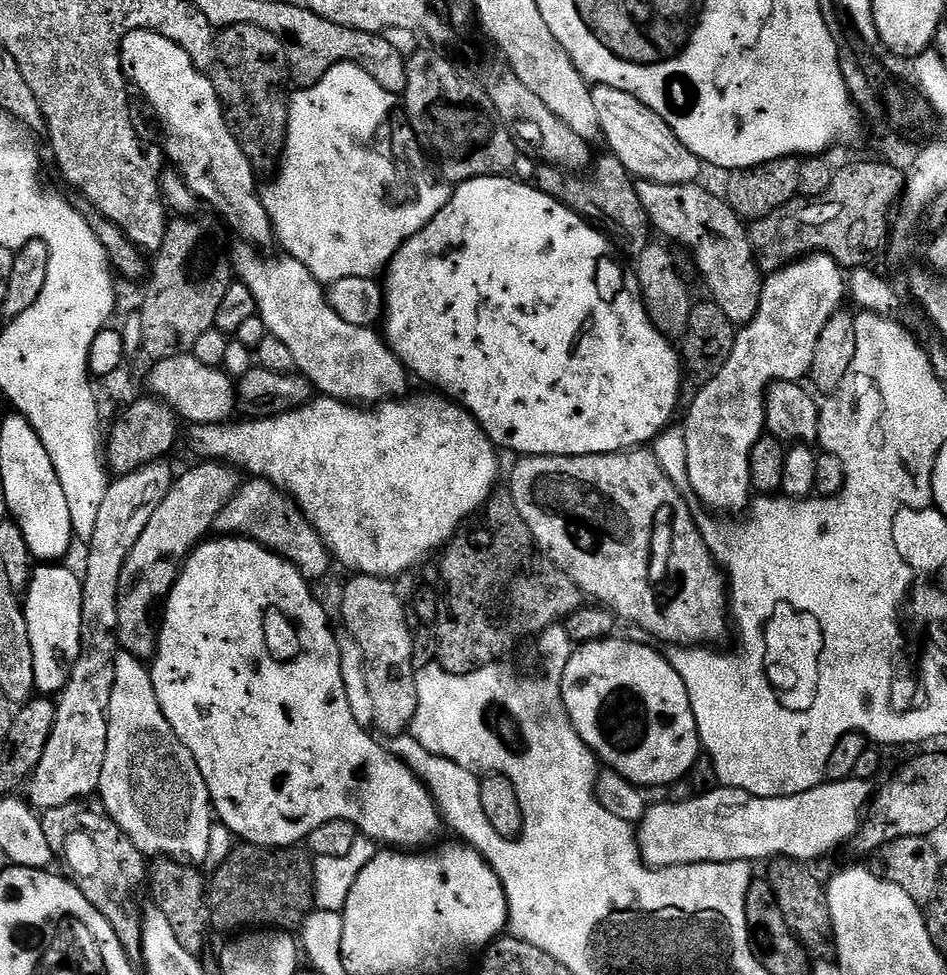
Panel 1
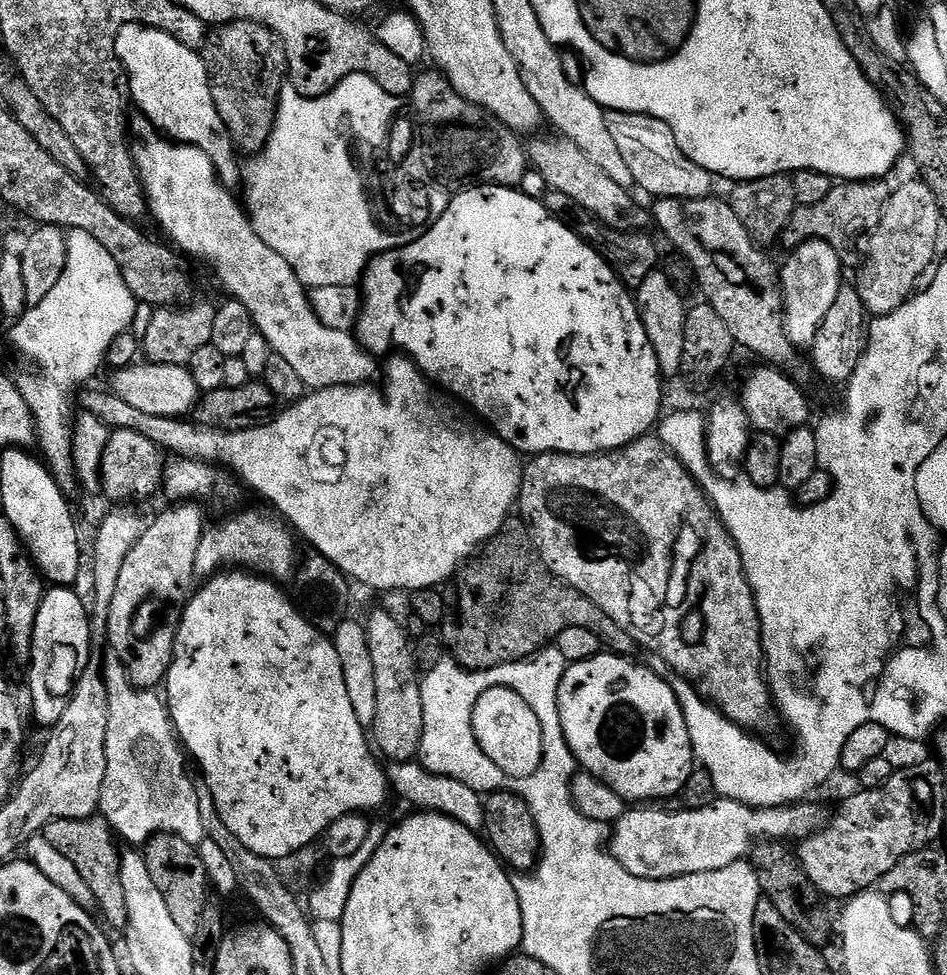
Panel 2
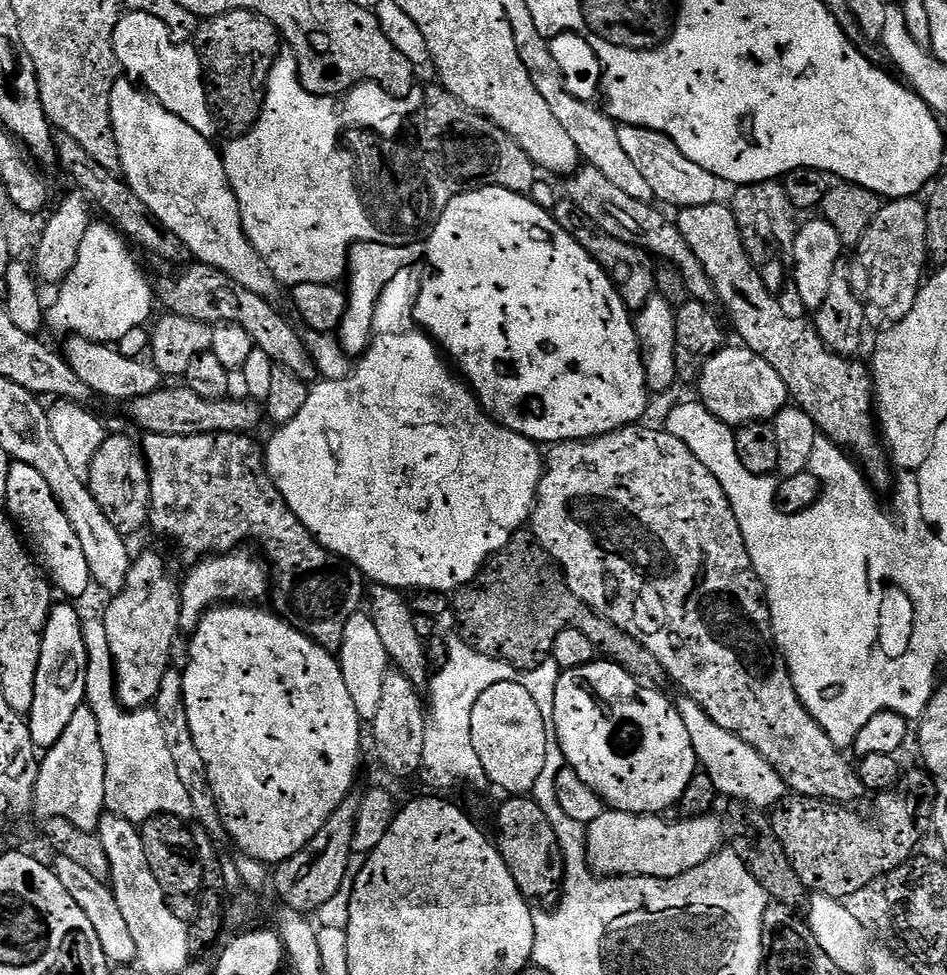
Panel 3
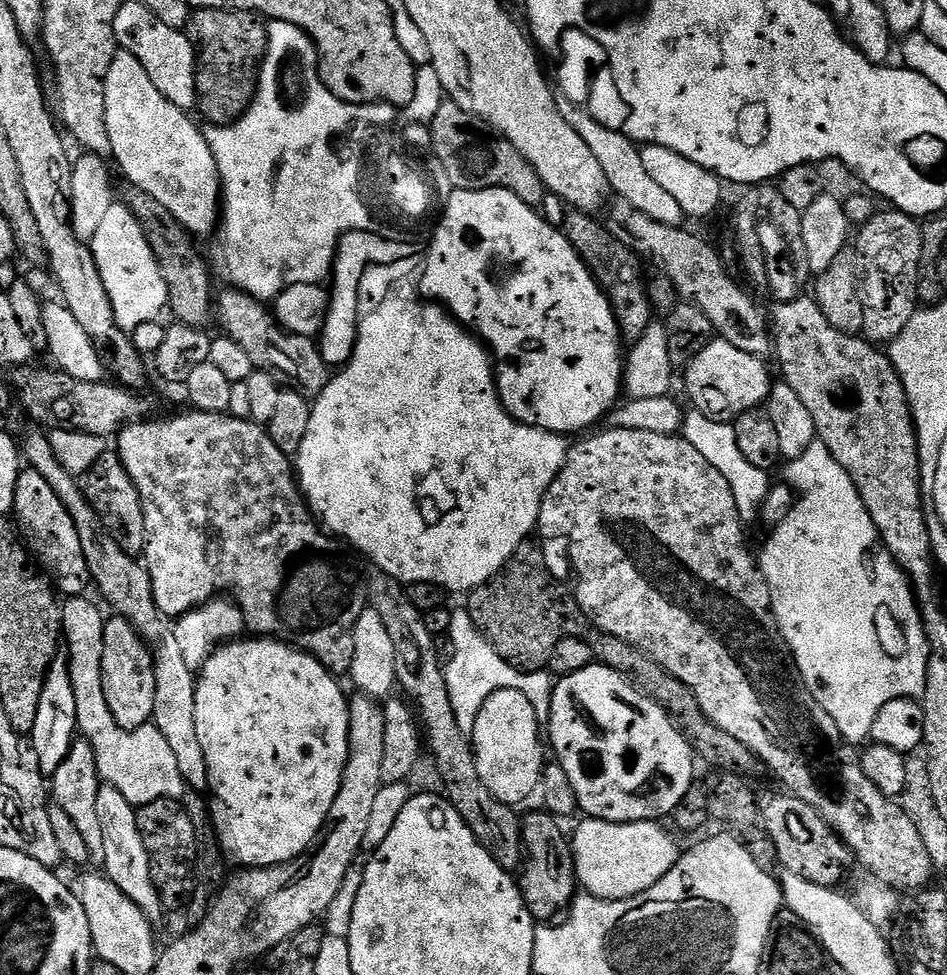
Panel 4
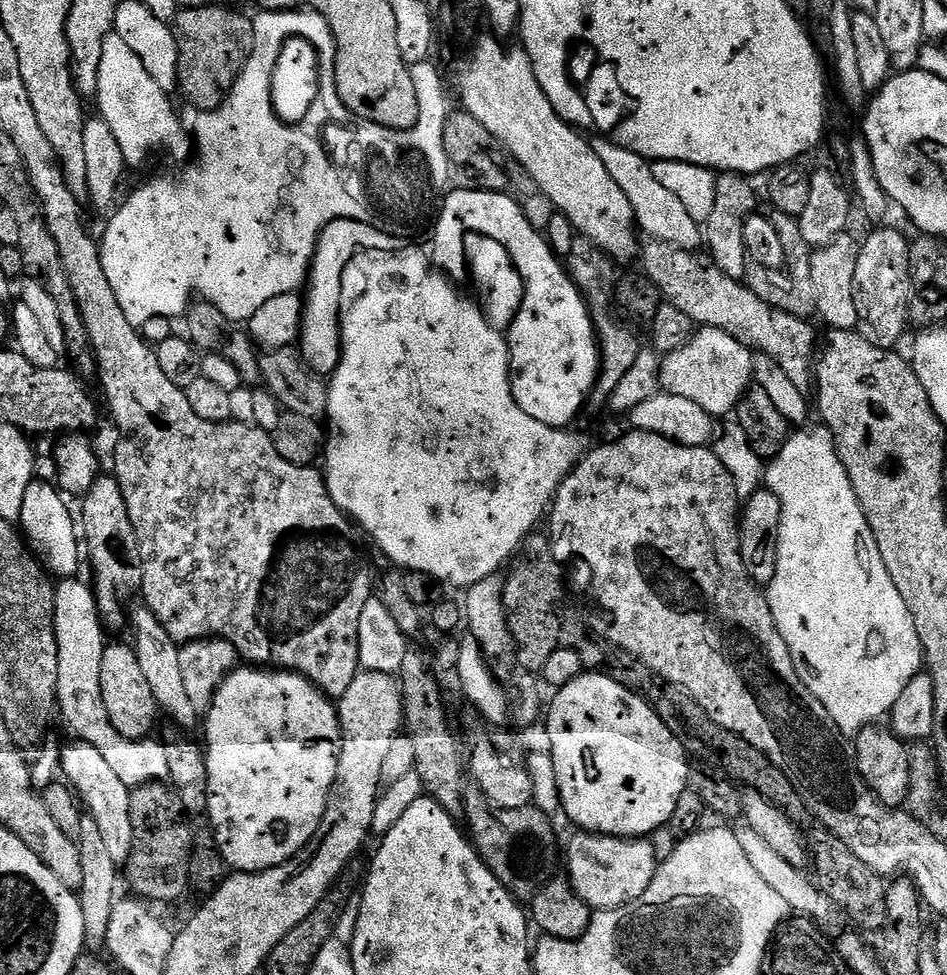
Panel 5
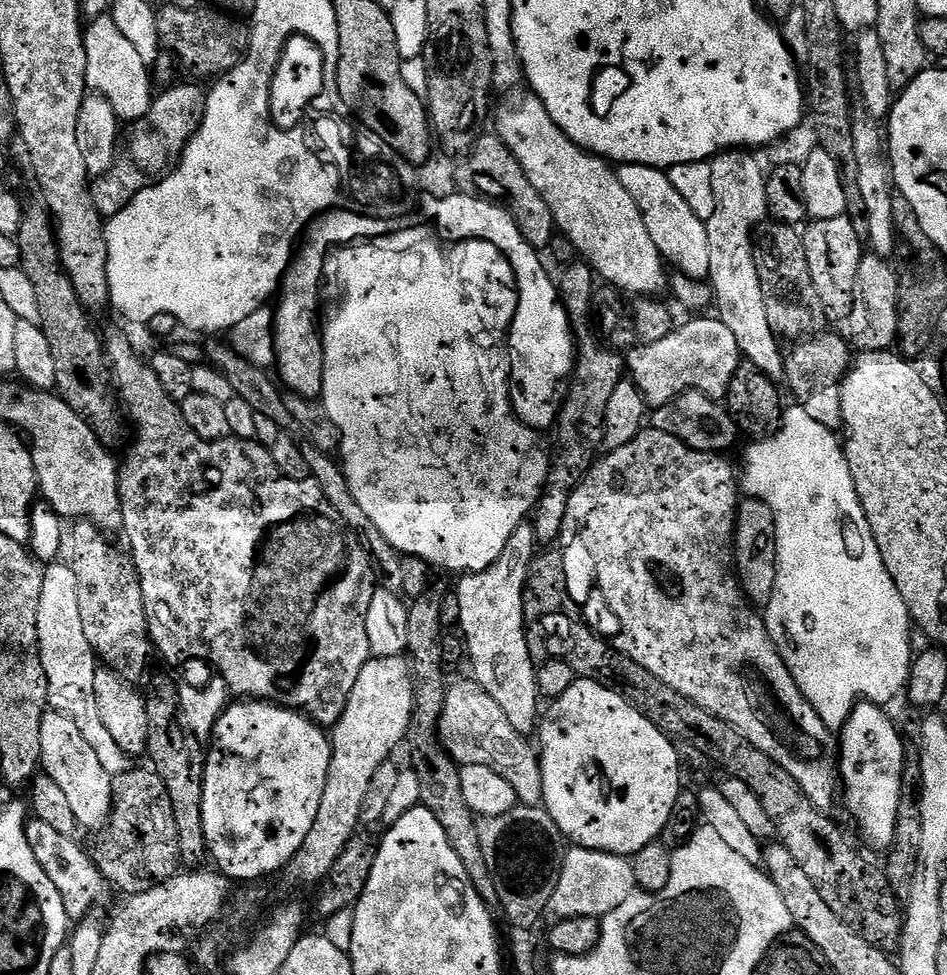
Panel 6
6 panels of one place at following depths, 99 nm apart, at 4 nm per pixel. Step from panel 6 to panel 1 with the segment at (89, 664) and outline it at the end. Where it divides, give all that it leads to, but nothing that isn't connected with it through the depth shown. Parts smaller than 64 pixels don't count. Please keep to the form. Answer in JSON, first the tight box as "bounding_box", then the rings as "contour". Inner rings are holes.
{"bounding_box":[98,651,214,866],"contour":[[[126,651],[116,653],[114,670],[114,690],[108,711],[108,741],[106,742],[106,762],[102,762],[102,778],[98,797],[104,805],[103,811],[124,832],[130,842],[145,858],[167,858],[181,866],[200,866],[212,848],[212,824],[214,809],[210,790],[184,743],[176,737],[170,722],[158,706],[154,694],[152,673],[143,661]]]}

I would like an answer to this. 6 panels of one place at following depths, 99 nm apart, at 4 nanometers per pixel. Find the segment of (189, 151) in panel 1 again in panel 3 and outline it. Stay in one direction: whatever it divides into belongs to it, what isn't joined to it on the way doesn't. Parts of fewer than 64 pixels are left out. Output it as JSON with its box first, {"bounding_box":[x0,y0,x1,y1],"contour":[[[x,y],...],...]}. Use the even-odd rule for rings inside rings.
{"bounding_box":[114,12,218,137],"contour":[[[128,12],[114,28],[114,54],[127,79],[143,88],[159,104],[166,106],[170,114],[178,114],[186,126],[194,126],[198,134],[215,137],[218,121],[208,103],[200,55],[191,43],[174,42],[165,23],[151,14]]]}

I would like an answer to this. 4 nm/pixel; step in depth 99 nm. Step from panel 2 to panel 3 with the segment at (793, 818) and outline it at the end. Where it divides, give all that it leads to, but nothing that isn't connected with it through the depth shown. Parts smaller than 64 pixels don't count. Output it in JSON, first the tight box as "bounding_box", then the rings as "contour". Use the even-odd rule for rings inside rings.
{"bounding_box":[584,810,725,880],"contour":[[[605,810],[602,818],[594,818],[586,826],[584,851],[588,853],[588,864],[597,876],[653,876],[669,880],[678,874],[686,874],[686,870],[694,870],[694,866],[702,866],[717,852],[725,847],[724,824],[715,820],[715,815],[699,816],[693,820],[683,818],[677,825],[662,822],[659,815],[639,816],[633,812],[617,812]]]}

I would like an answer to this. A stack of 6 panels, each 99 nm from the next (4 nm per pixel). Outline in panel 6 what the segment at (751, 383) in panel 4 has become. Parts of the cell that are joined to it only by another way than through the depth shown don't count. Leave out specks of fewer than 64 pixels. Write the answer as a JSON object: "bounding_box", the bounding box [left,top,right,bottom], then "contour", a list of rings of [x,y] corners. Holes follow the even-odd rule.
{"bounding_box":[626,318,742,409],"contour":[[[692,318],[689,324],[673,327],[662,342],[636,346],[627,353],[626,372],[637,390],[644,396],[649,409],[671,404],[683,392],[700,392],[717,402],[728,395],[728,387],[742,363],[738,342],[719,320]]]}

